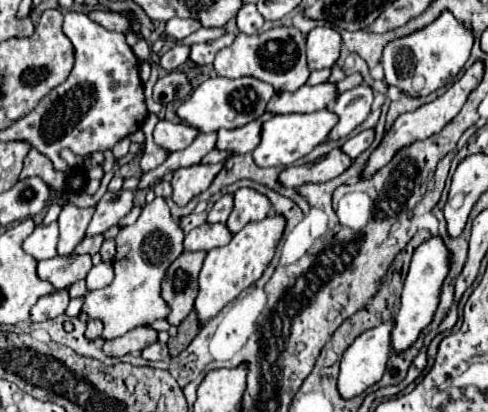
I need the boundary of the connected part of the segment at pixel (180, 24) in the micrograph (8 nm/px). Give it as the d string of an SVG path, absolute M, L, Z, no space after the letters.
M173 17L173 19L167 21L165 33L171 39L185 39L185 37L189 37L191 33L195 33L199 29L201 29L201 23L197 23L197 19L179 19L179 17Z

